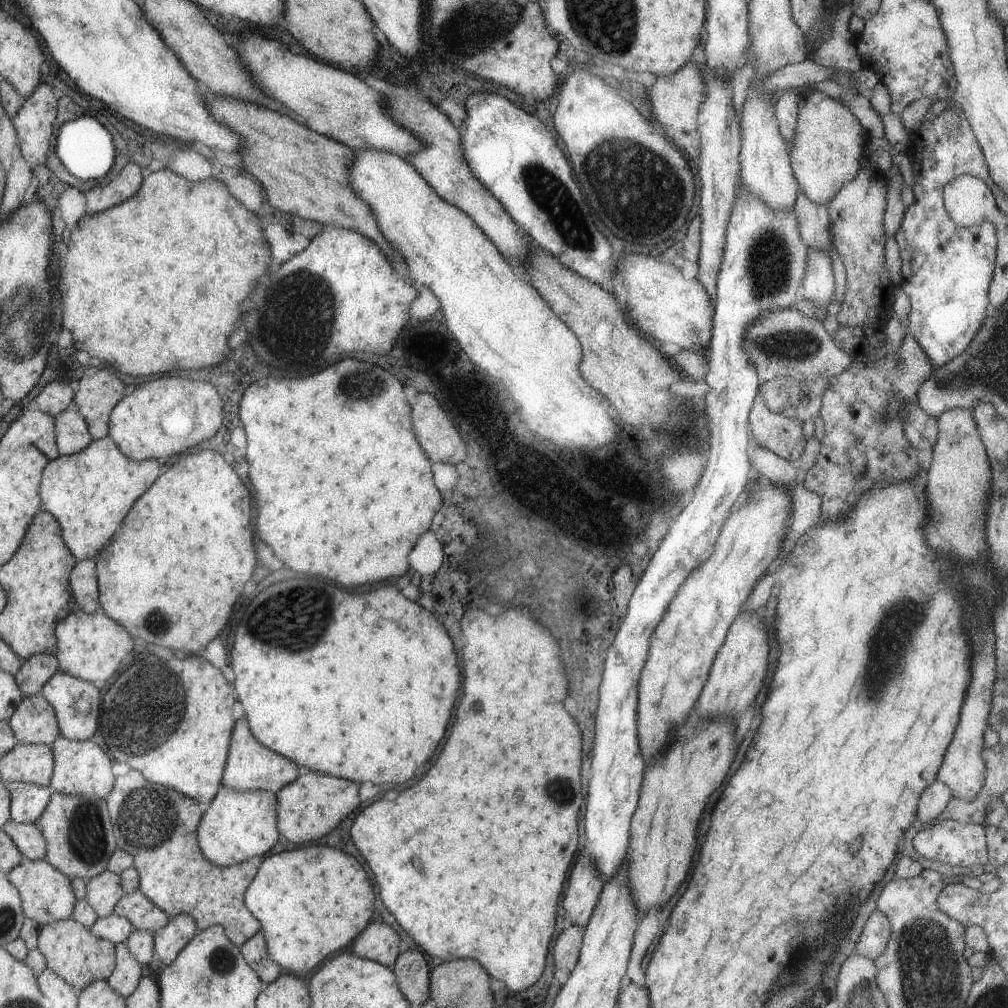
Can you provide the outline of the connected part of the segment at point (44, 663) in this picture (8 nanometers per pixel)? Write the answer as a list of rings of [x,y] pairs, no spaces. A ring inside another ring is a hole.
[[[39,653],[26,658],[14,679],[23,697],[39,694],[44,682],[51,678],[58,667],[58,660],[51,654]]]

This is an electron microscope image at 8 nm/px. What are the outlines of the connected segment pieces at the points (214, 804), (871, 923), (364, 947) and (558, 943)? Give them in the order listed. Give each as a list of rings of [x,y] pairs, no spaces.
[[[219,785],[217,794],[200,818],[196,839],[202,855],[215,866],[228,867],[247,861],[251,856],[263,856],[277,842],[279,831],[276,827],[277,799],[276,793],[269,791],[234,791]]]
[[[875,909],[865,921],[854,946],[855,951],[873,961],[887,946],[889,935],[890,924],[887,917],[880,910]]]
[[[370,922],[354,938],[353,952],[361,958],[389,967],[396,961],[399,950],[399,936],[384,922]]]
[[[575,923],[562,930],[553,944],[554,970],[559,972],[561,983],[565,981],[570,970],[576,965],[582,943],[582,929]]]

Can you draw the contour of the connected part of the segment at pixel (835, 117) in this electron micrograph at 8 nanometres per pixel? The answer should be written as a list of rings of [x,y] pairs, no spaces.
[[[812,88],[798,94],[798,117],[792,138],[789,158],[798,188],[815,204],[828,203],[843,185],[852,181],[860,167],[860,157],[864,154],[865,132],[851,111],[838,100]]]

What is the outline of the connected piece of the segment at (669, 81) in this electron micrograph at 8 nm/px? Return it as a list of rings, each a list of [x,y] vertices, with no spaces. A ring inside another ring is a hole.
[[[691,62],[671,75],[657,77],[651,86],[645,87],[655,130],[696,164],[700,147],[700,134],[697,130],[698,106],[704,101],[705,89],[704,76]]]

